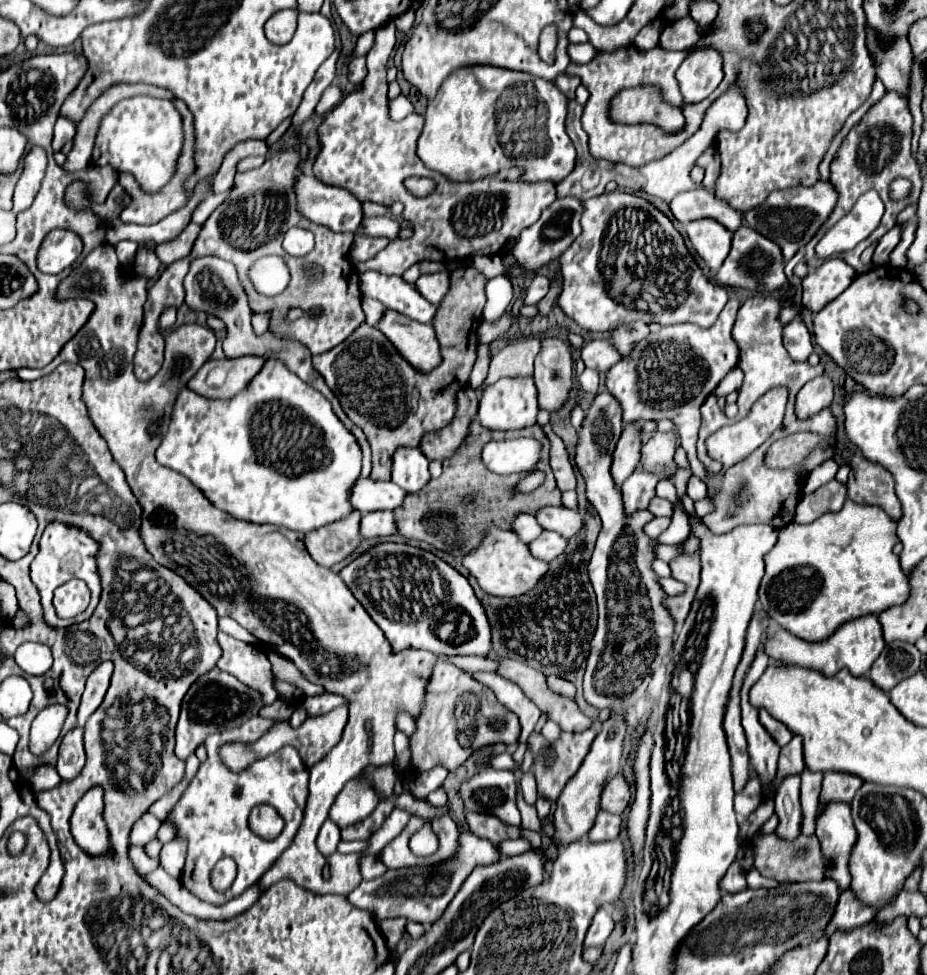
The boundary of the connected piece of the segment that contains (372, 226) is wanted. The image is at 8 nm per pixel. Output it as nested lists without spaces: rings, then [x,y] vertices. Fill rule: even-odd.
[[[370,217],[363,219],[364,233],[370,237],[385,237],[394,240],[400,233],[400,223],[390,217]]]

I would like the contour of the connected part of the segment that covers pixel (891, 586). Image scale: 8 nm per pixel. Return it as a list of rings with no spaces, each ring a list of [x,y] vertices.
[[[846,499],[844,507],[838,511],[838,513],[824,513],[820,515],[818,519],[814,519],[812,523],[806,523],[806,525],[784,525],[784,529],[780,529],[780,539],[778,543],[774,545],[774,549],[764,557],[766,561],[766,573],[762,577],[762,583],[760,583],[760,603],[764,607],[764,611],[778,623],[782,625],[784,629],[788,629],[790,633],[794,633],[796,637],[804,639],[804,641],[824,641],[828,639],[840,625],[848,623],[848,621],[854,621],[858,617],[864,617],[864,615],[878,615],[880,611],[884,609],[890,609],[890,607],[896,607],[896,605],[902,605],[906,599],[908,599],[908,593],[910,593],[910,585],[908,585],[908,577],[904,575],[904,571],[900,569],[900,559],[898,555],[894,555],[894,545],[898,543],[900,539],[896,537],[896,521],[892,521],[884,509],[876,507],[876,505],[860,505],[852,499]]]

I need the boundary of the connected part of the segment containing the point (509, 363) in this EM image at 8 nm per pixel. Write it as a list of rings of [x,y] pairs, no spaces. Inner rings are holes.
[[[526,337],[526,339],[518,339],[510,345],[506,345],[502,351],[498,351],[492,361],[490,361],[490,369],[488,369],[488,377],[484,379],[484,383],[480,385],[478,393],[482,395],[484,389],[492,383],[496,383],[502,377],[526,377],[534,371],[534,359],[540,353],[542,347],[542,339],[540,337]]]

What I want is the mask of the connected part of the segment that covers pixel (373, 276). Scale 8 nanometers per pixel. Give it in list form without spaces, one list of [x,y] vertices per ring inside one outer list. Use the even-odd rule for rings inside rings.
[[[364,271],[360,277],[364,297],[374,297],[388,309],[394,309],[418,323],[430,323],[434,319],[438,307],[428,303],[418,289],[406,283],[402,277],[382,275],[376,271]]]

